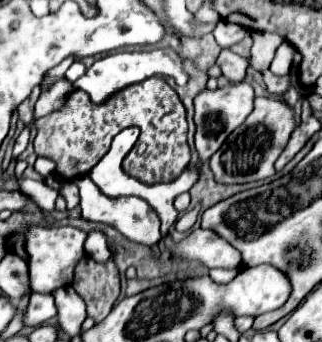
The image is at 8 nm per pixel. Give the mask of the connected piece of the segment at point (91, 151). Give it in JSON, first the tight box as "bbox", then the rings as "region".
{"bbox":[33,77,191,185],"region":[[[151,77],[137,85],[129,85],[129,89],[117,91],[117,97],[109,97],[105,105],[93,105],[87,93],[75,89],[61,111],[35,119],[37,135],[33,147],[37,157],[49,157],[57,163],[57,173],[61,179],[71,181],[75,177],[87,175],[93,165],[97,165],[109,151],[113,137],[127,127],[141,129],[137,145],[131,149],[123,163],[123,169],[131,177],[153,185],[169,183],[185,171],[191,161],[185,107],[177,93],[161,77]]]}

